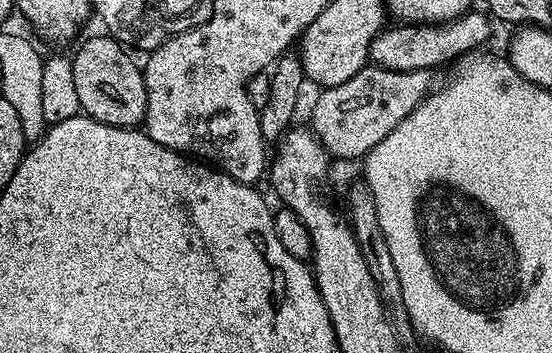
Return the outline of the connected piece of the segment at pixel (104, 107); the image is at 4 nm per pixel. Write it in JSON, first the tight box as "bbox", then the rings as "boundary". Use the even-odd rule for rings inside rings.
{"bbox":[72,36,146,128],"boundary":[[[113,36],[90,38],[72,54],[73,79],[81,113],[109,126],[134,128],[146,116],[146,85],[142,70],[130,59],[131,51]]]}

